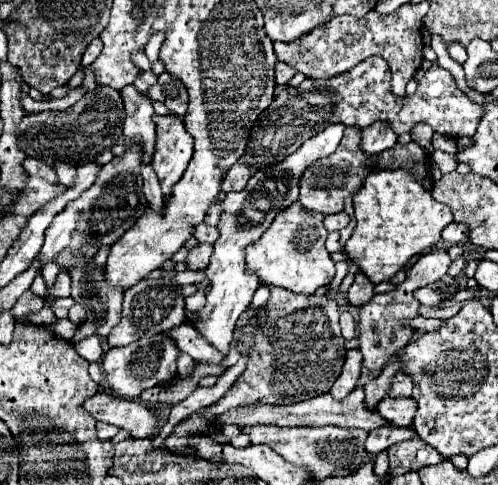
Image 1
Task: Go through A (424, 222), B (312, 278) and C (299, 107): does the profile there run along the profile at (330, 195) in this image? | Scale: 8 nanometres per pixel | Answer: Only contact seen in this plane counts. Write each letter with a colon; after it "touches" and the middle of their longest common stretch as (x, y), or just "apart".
A: touches (362, 183)
B: touches (305, 208)
C: touches (355, 126)

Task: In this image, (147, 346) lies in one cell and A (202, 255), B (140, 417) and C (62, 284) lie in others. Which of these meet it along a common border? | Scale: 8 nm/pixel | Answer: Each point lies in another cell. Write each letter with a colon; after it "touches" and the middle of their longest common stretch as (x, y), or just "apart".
A: apart
B: touches (116, 395)
C: apart

